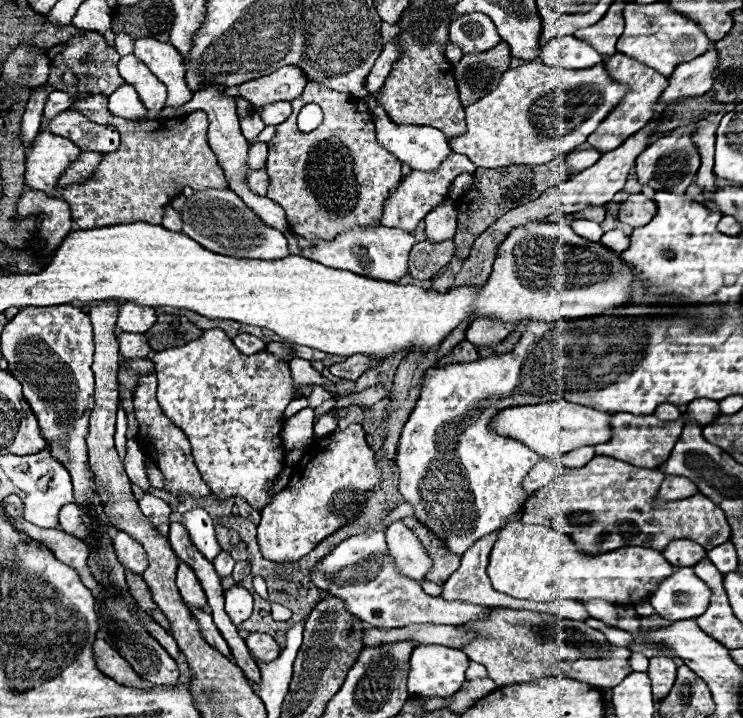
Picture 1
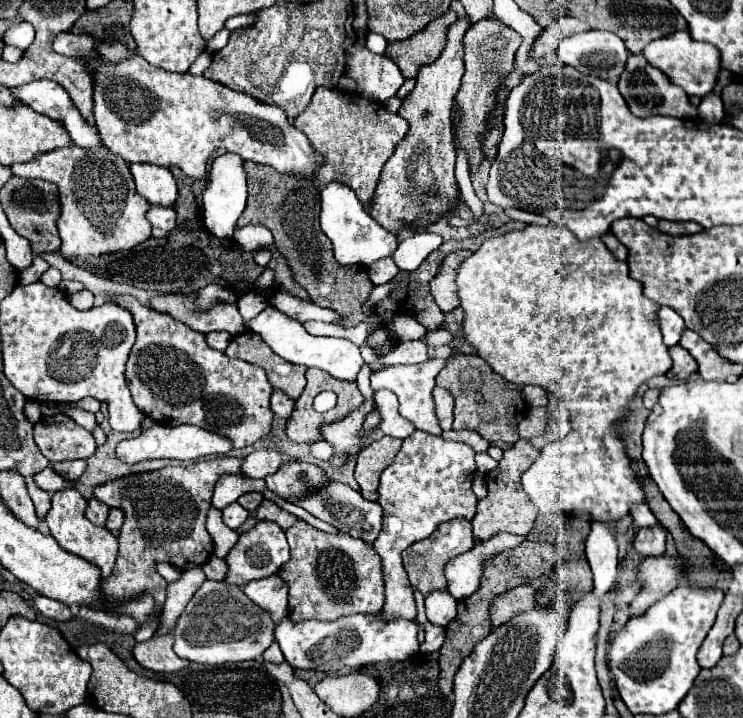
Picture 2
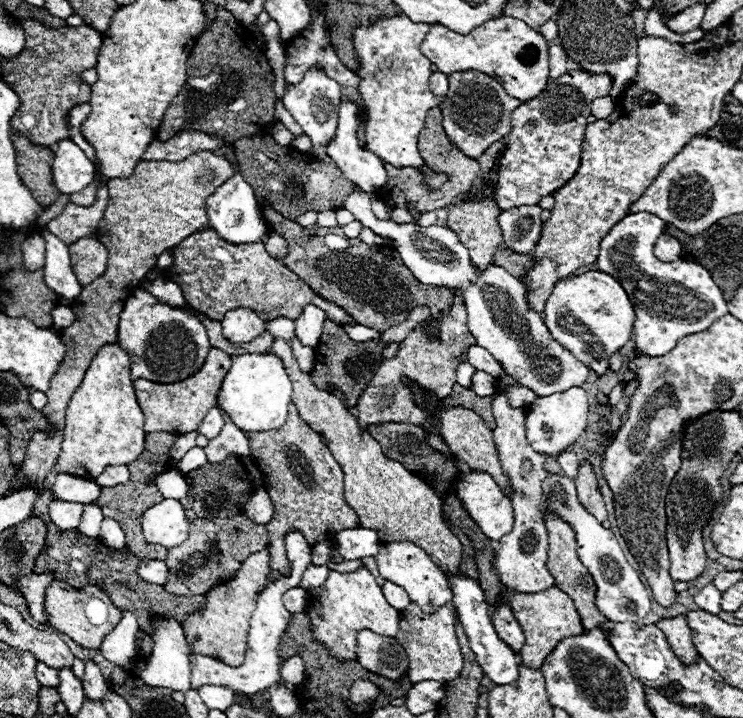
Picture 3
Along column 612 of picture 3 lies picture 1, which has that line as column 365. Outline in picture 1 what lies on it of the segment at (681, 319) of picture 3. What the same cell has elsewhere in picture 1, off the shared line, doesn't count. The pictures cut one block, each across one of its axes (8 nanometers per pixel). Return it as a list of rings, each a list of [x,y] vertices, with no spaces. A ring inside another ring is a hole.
[[[288,228],[284,230],[284,236],[288,238],[288,252],[300,254],[304,258],[312,258],[314,262],[320,262],[324,266],[332,266],[338,270],[352,270],[354,274],[364,274],[368,278],[380,278],[384,282],[400,282],[408,274],[408,254],[412,246],[416,244],[416,238],[400,228],[352,228],[340,232],[332,242],[326,240],[306,240]]]

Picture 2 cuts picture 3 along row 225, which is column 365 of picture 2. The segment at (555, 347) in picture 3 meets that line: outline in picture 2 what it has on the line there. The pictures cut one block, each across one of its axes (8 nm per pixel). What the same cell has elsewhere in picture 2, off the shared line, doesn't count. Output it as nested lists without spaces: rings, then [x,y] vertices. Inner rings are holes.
[[[364,364],[358,372],[358,388],[364,394],[364,406],[356,412],[352,412],[348,418],[324,426],[322,430],[322,438],[328,440],[330,444],[334,444],[336,454],[330,458],[334,466],[342,466],[348,458],[348,454],[358,454],[362,448],[362,422],[366,418],[366,414],[372,410],[372,396],[374,392],[370,390],[370,364]]]

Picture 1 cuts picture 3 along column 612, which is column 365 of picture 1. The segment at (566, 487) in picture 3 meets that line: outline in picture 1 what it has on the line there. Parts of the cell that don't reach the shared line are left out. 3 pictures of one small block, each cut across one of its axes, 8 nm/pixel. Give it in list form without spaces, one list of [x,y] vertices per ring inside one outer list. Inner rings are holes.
[[[370,532],[350,540],[344,540],[328,556],[320,558],[310,570],[310,582],[326,590],[336,598],[344,598],[346,610],[376,628],[404,628],[410,624],[464,624],[480,618],[488,618],[492,608],[468,604],[468,602],[448,602],[440,596],[424,594],[420,582],[400,576],[394,568],[394,560],[388,556],[384,532]]]

